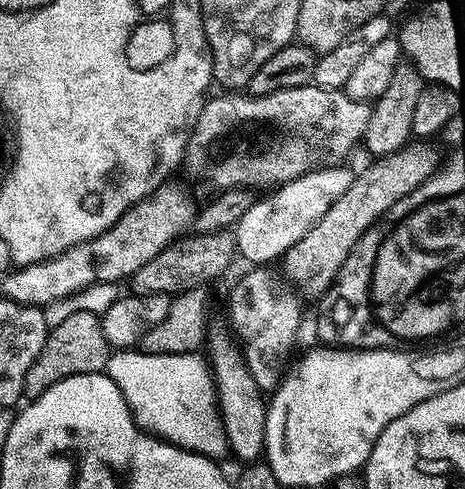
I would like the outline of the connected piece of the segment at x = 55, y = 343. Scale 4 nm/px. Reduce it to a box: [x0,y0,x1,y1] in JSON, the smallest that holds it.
[23,311,110,400]

